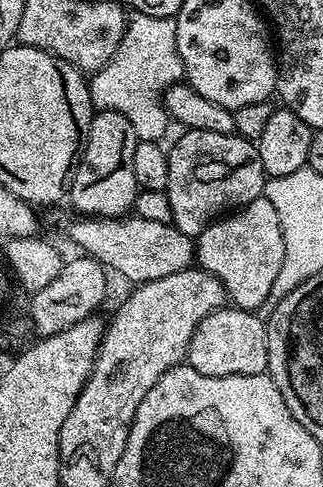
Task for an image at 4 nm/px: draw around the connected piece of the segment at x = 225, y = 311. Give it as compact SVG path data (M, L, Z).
M236 307L216 309L191 335L187 364L212 377L259 375L269 368L265 321L256 312Z

